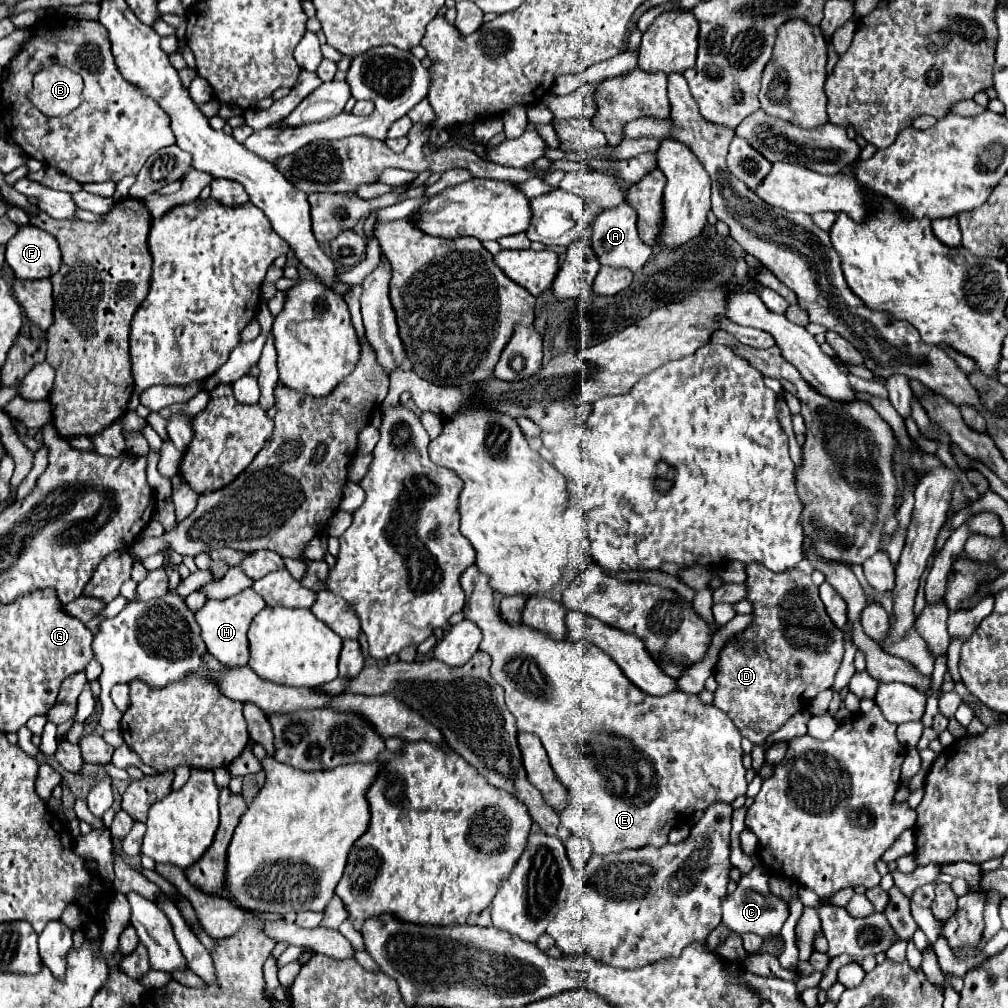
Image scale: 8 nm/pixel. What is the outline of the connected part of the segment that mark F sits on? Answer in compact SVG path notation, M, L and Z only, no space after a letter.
M21 225L7 243L5 261L19 279L43 279L57 273L61 253L53 235L35 225Z

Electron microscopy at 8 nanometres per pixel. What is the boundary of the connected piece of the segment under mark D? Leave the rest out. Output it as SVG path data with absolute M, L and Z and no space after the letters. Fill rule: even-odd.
M747 563L745 571L745 599L753 605L753 623L739 635L735 635L721 651L721 657L713 669L717 681L713 705L729 715L729 719L735 723L735 727L745 739L755 745L765 745L771 733L781 729L789 721L789 717L803 709L803 699L813 699L819 691L829 689L833 685L835 671L843 661L845 639L843 631L835 627L831 617L827 615L825 605L819 597L819 589L809 575L801 573L799 569L773 573L761 563ZM741 645L753 647L753 653L747 655Z

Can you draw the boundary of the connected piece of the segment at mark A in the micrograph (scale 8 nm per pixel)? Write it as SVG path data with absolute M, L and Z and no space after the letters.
M623 201L621 205L607 209L599 215L595 227L593 227L593 237L591 237L591 245L593 251L599 257L601 265L613 265L613 267L627 267L631 271L637 271L645 265L645 261L651 257L651 247L645 245L639 239L639 231L637 231L637 211Z

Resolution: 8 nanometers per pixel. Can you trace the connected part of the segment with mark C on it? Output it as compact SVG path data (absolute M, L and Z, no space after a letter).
M755 867L747 875L741 875L741 881L737 883L737 891L729 893L721 899L723 907L723 923L737 933L759 933L761 937L767 937L771 933L779 933L789 911L787 905L779 897L773 897L767 887L767 875L761 867Z

